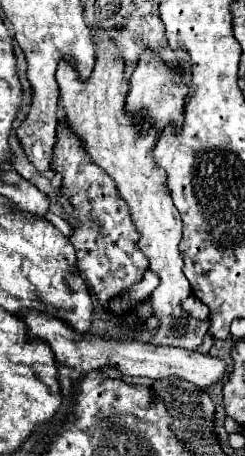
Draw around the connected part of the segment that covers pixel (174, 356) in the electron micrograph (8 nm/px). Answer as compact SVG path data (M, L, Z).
M26 314L26 318L22 318L22 320L30 328L32 336L42 336L50 344L50 348L60 364L76 368L76 372L90 372L90 370L98 370L106 364L112 364L128 376L168 378L168 376L176 374L188 382L194 382L200 388L210 388L210 386L218 384L226 374L226 362L222 358L216 358L210 354L190 352L190 350L172 348L172 346L160 348L160 346L150 346L148 342L140 342L140 340L102 340L92 334L78 336L74 330L70 330L70 326L66 326L64 322L58 322L56 318L48 318L46 314Z

